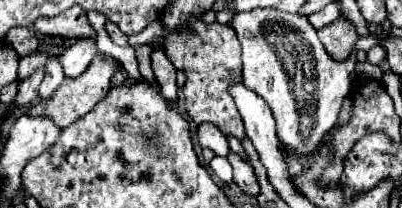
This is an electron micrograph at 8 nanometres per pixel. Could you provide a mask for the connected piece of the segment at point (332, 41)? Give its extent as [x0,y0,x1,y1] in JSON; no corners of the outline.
[319,19,357,61]

